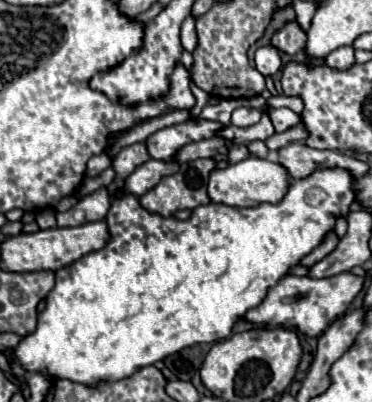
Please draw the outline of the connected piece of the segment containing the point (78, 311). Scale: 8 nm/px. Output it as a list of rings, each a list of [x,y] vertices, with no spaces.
[[[322,168],[322,170],[314,170],[310,176],[300,178],[300,180],[292,180],[288,186],[286,196],[274,204],[272,208],[264,208],[264,204],[258,204],[254,208],[242,208],[236,210],[232,206],[224,206],[224,204],[206,204],[206,206],[198,206],[192,210],[192,216],[188,220],[176,220],[176,218],[162,218],[158,214],[150,214],[146,212],[136,196],[118,196],[112,200],[110,212],[106,216],[106,224],[110,228],[110,242],[96,252],[90,252],[86,256],[82,256],[78,262],[56,270],[56,284],[50,290],[50,294],[46,296],[46,310],[38,316],[38,326],[34,334],[28,334],[22,338],[22,342],[16,346],[16,358],[20,360],[22,368],[28,372],[44,372],[52,378],[68,378],[72,382],[80,382],[80,384],[88,384],[94,386],[100,380],[122,380],[132,376],[136,370],[150,366],[158,360],[164,360],[168,354],[174,354],[186,346],[194,346],[194,344],[202,344],[202,342],[216,342],[222,338],[230,336],[232,326],[254,306],[258,306],[258,302],[262,302],[262,298],[266,298],[270,286],[274,286],[274,282],[280,282],[284,276],[288,276],[288,272],[292,268],[296,268],[302,258],[306,254],[310,254],[316,246],[320,246],[326,240],[326,234],[334,232],[336,228],[336,220],[338,218],[346,218],[350,212],[350,204],[356,200],[354,194],[354,174],[350,174],[350,170],[342,170],[342,168]]]

